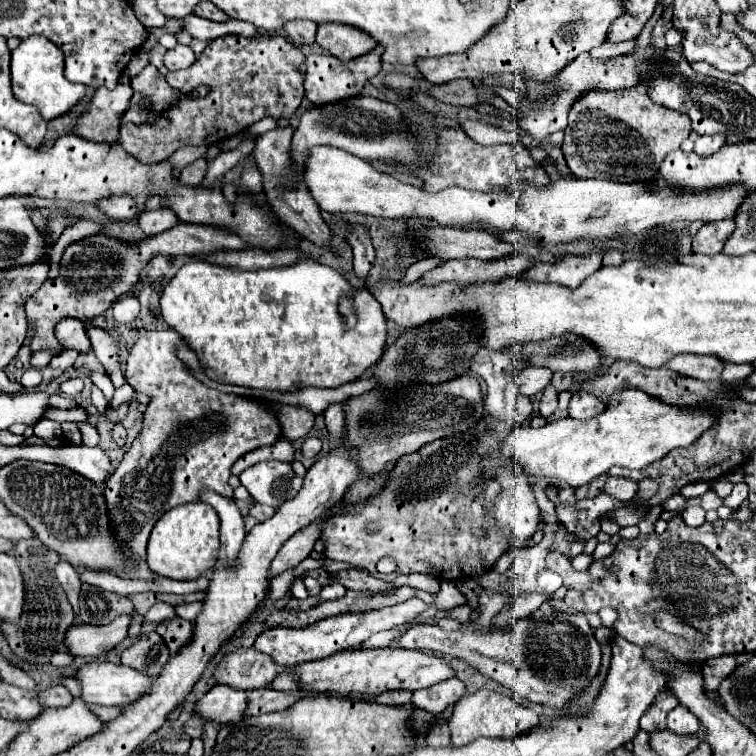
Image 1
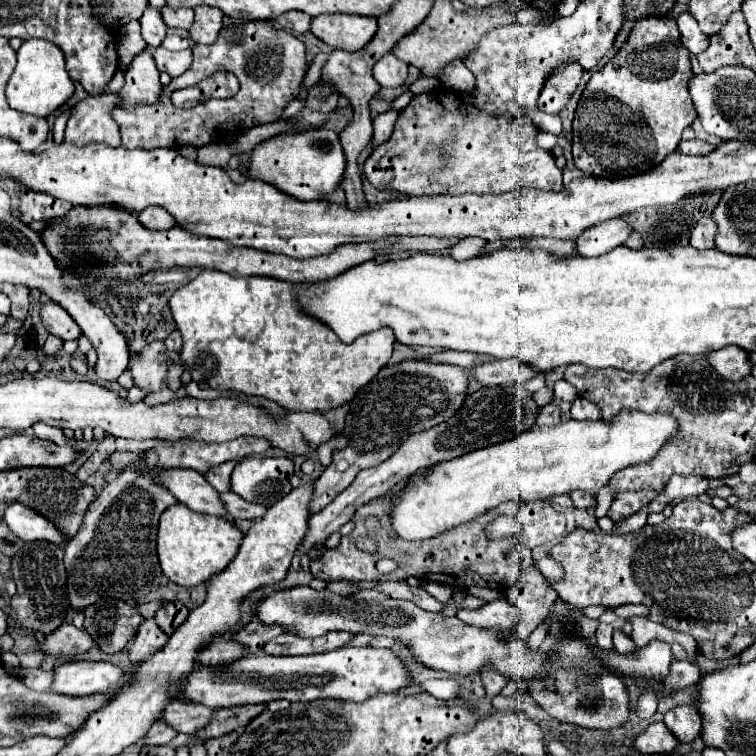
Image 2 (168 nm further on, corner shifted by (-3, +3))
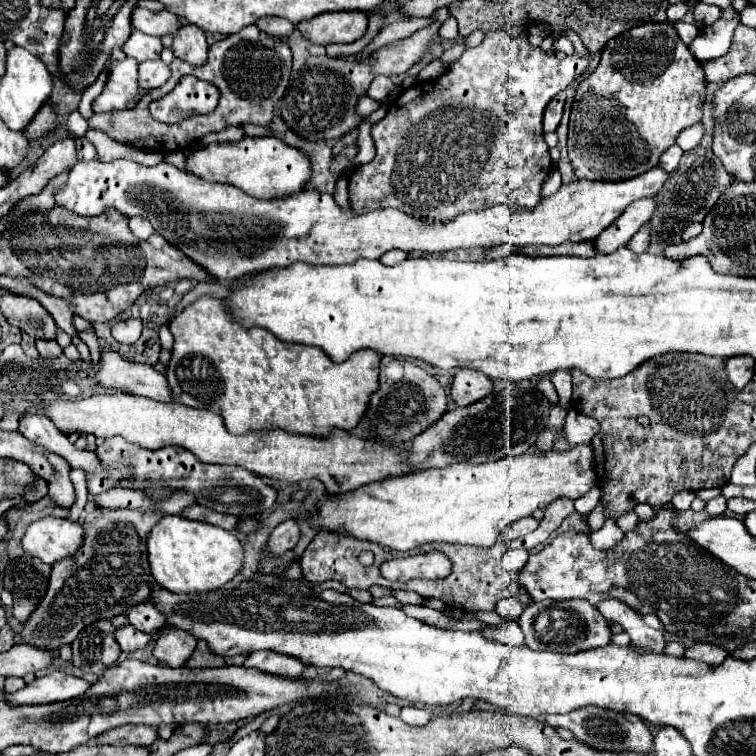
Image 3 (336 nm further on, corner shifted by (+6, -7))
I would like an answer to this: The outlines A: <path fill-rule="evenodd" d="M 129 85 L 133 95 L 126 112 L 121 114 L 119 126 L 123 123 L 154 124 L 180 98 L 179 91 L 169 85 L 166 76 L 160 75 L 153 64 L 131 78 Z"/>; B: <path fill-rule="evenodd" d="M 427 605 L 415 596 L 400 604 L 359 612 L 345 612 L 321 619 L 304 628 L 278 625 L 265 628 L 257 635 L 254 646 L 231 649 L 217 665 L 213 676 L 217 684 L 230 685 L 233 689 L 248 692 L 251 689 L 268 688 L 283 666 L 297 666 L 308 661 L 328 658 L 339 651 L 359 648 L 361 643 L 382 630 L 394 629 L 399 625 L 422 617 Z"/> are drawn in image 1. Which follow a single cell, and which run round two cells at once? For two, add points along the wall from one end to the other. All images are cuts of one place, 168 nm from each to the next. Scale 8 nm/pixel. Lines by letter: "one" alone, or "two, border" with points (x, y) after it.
A: one
B: two, border (252, 646), (267, 654), (281, 667)

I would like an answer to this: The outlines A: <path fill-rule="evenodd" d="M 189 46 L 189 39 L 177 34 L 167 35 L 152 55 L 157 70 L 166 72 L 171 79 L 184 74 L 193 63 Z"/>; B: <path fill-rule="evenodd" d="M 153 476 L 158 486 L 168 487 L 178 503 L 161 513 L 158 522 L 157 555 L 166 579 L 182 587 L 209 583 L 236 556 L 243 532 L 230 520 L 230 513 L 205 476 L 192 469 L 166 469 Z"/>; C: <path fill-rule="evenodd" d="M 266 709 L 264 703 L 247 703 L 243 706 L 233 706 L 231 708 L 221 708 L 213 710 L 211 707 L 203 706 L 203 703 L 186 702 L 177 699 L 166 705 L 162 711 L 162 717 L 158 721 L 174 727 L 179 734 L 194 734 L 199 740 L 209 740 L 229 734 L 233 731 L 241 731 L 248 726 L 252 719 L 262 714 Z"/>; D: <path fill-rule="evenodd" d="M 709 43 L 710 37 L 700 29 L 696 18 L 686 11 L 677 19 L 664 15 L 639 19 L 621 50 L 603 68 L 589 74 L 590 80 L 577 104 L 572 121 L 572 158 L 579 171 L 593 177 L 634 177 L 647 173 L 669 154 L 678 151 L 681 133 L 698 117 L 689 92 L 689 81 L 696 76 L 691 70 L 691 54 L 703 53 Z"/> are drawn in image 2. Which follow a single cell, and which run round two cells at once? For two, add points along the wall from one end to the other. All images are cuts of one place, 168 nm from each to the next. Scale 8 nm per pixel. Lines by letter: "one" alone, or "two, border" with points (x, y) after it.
A: two, border (162, 45), (172, 50), (189, 49)
B: two, border (178, 503), (184, 503), (195, 511), (218, 514), (229, 520)
C: two, border (214, 711), (209, 719), (209, 723), (199, 728), (194, 734)
D: two, border (676, 19), (679, 40), (691, 53)

